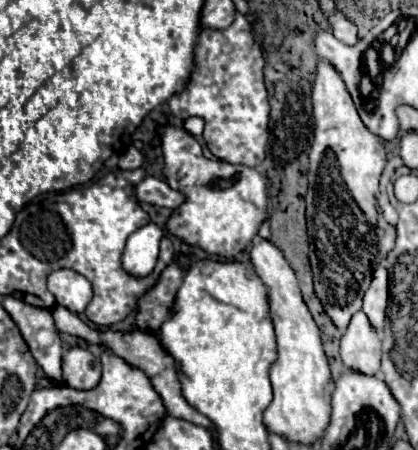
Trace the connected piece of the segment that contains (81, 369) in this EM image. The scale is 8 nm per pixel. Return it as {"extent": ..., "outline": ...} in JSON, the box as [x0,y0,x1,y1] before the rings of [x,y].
{"extent":[62,348,102,390],"outline":[[[70,348],[62,358],[62,378],[76,390],[94,390],[102,376],[102,364],[84,348]]]}

